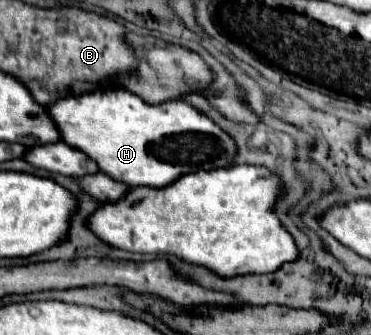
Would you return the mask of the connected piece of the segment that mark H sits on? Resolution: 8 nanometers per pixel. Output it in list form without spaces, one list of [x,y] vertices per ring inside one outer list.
[[[124,88],[68,96],[56,104],[48,104],[48,116],[56,120],[64,144],[92,156],[100,172],[128,188],[162,188],[190,172],[228,168],[236,154],[234,140],[186,102],[168,100],[152,106]]]

